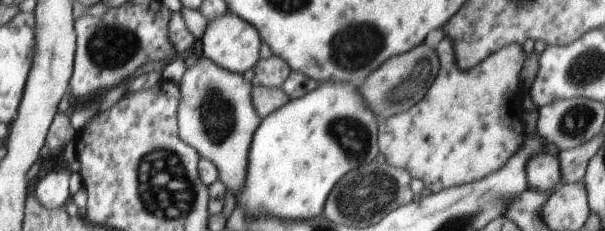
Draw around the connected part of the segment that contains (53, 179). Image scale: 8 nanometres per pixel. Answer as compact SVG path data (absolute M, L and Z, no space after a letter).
M66 167L50 170L36 185L35 195L38 202L49 209L59 209L68 204L68 199L73 197L70 193L71 171Z

